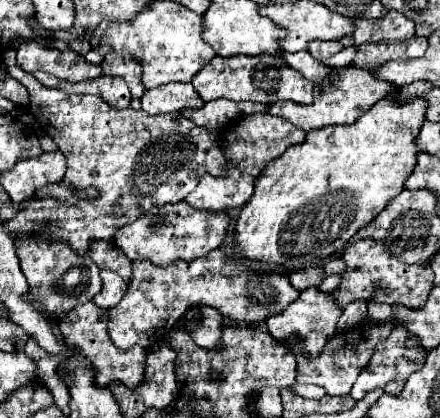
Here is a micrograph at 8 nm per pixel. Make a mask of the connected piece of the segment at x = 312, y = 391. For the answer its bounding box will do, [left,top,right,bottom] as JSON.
[293,383,325,399]

